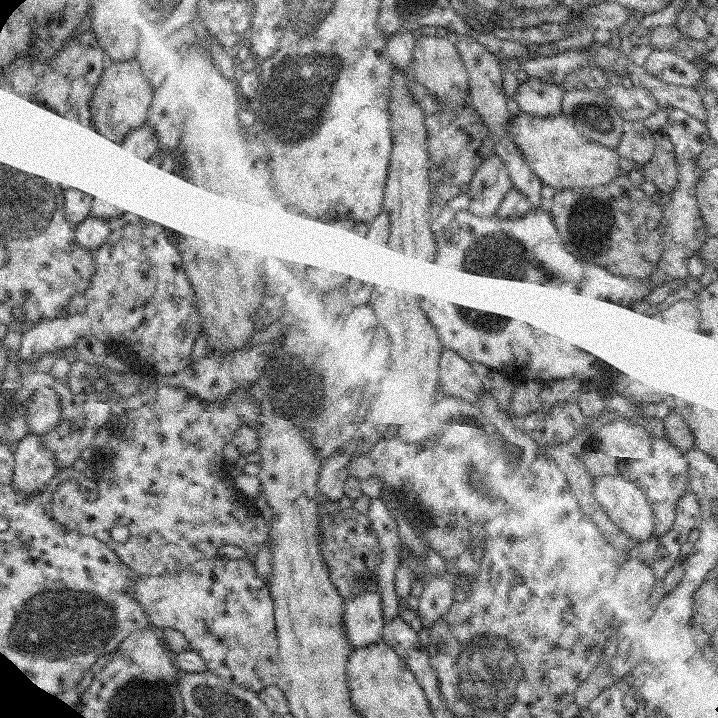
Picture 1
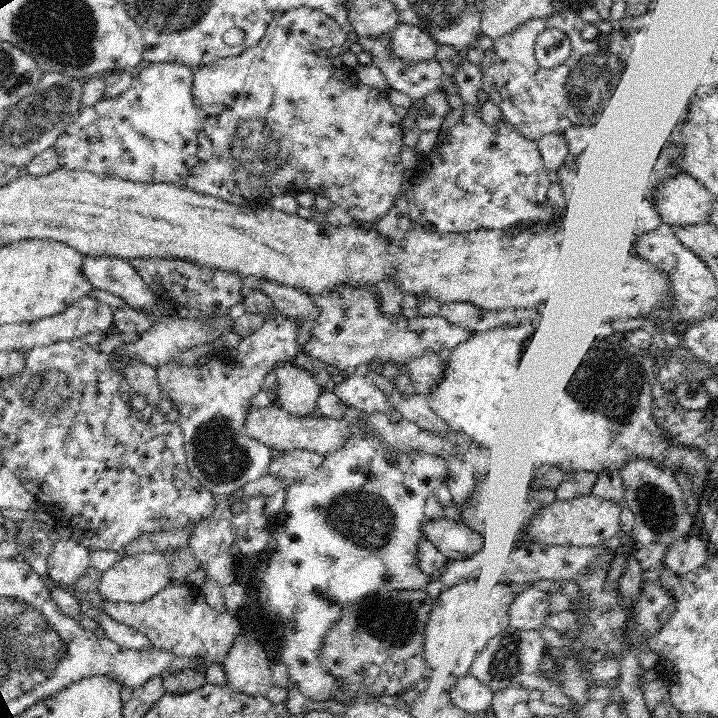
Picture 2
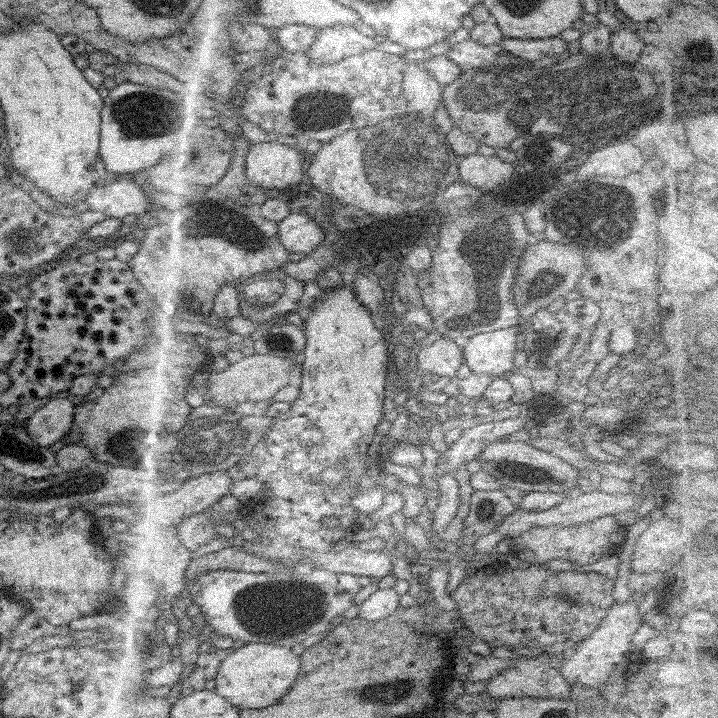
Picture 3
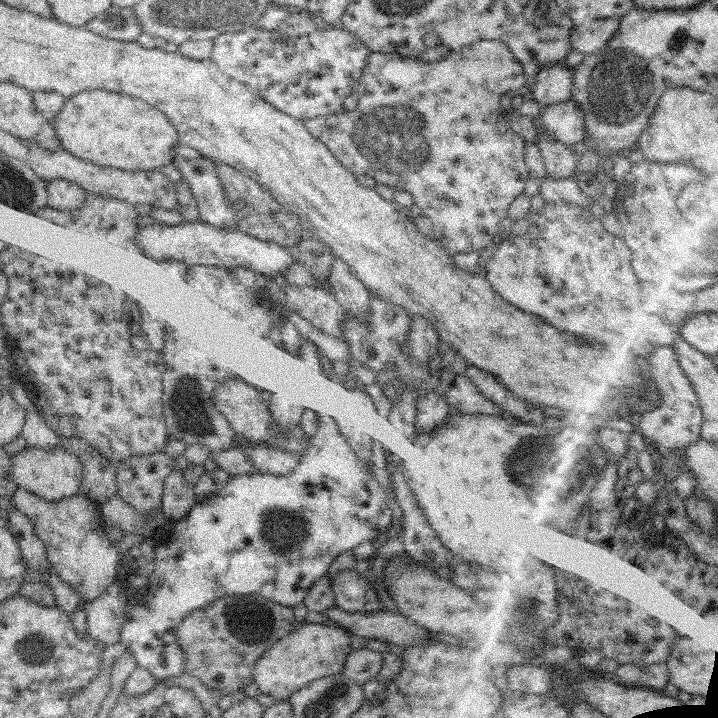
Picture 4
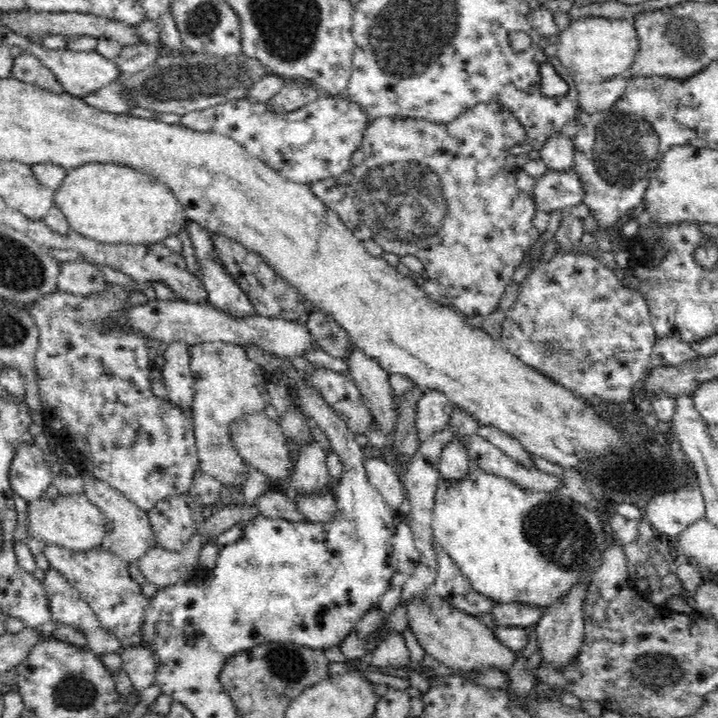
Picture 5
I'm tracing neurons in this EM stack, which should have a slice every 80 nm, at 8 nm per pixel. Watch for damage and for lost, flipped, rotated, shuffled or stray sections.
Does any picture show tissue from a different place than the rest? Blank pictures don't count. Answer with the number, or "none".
3

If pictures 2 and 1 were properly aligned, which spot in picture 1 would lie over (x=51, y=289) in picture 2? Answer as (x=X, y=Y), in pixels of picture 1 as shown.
(x=394, y=683)

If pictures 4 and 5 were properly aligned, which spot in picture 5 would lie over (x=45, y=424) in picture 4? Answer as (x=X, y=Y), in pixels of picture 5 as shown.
(x=75, y=477)

